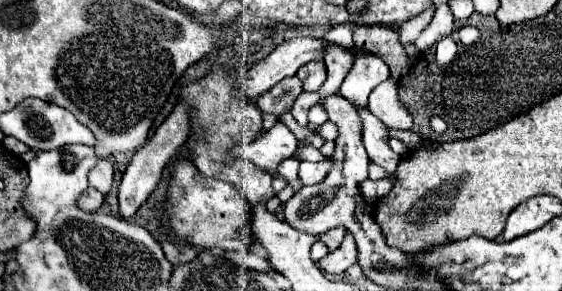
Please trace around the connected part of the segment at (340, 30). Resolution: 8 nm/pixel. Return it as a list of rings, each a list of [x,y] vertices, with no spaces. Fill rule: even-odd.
[[[342,23],[342,25],[330,27],[328,33],[324,35],[324,39],[334,43],[334,45],[340,45],[344,49],[352,49],[354,47],[354,43],[352,43],[352,23]]]

